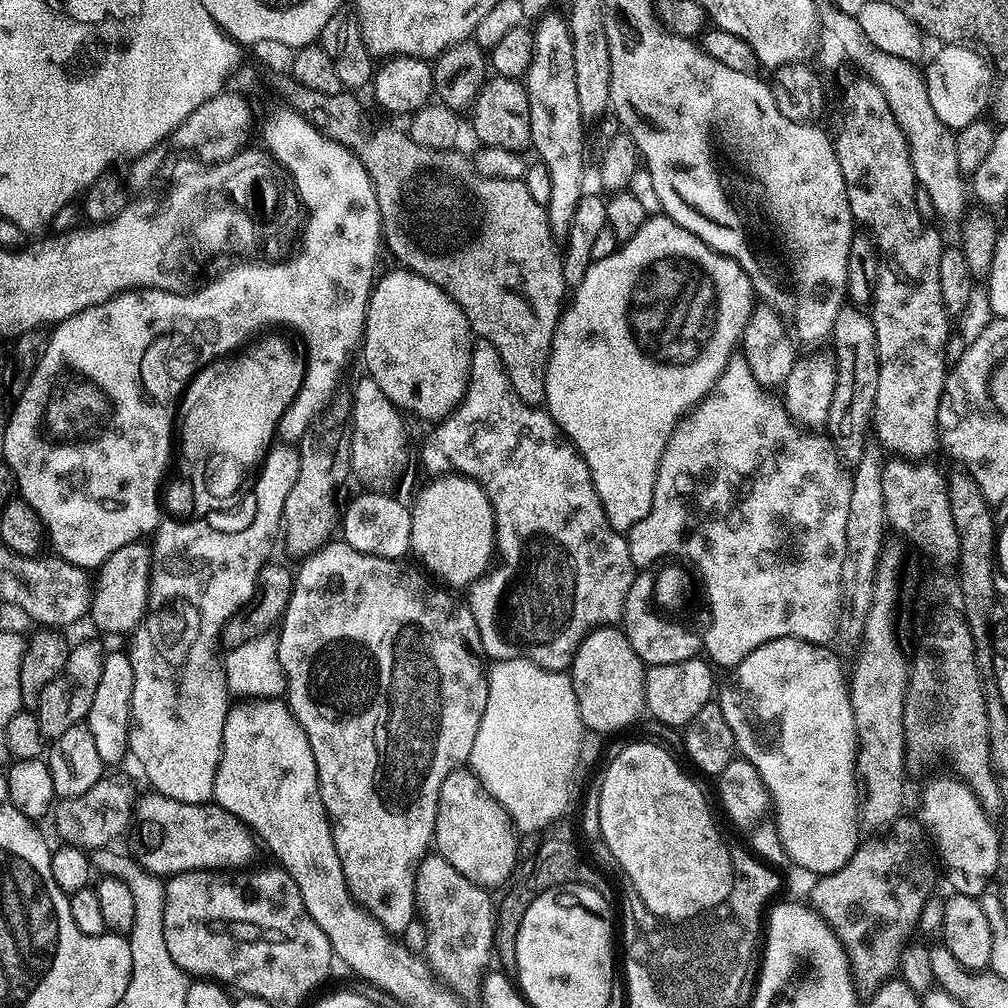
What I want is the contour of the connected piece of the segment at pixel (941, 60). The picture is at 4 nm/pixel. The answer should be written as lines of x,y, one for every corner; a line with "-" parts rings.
943,45
940,48
922,74
927,86
927,97
943,124
950,129
959,130
984,114
983,110
987,102
989,105
992,96
993,69
980,52
971,47

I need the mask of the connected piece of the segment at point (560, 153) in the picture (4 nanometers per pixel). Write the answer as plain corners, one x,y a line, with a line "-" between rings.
548,10
535,21
532,37
534,50
522,83
530,102
531,147
536,148
539,163
550,170
550,202
547,204
549,225
557,238
567,237
574,210
585,196
584,127
586,121
578,106
578,89
574,83
574,46
567,19

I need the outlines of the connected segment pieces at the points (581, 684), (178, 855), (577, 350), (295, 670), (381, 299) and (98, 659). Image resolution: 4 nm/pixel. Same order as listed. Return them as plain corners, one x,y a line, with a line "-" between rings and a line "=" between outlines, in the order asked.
616,626
593,629
572,655
570,675
574,694
578,698
578,710
585,729
597,734
620,732
628,728
644,707
644,673
646,666
634,654
634,646
=
155,790
135,801
132,834
133,859
156,877
167,878
183,872
238,870
247,864
256,847
255,837
236,816
215,802
178,802
=
663,214
649,215
642,230
638,230
634,238
623,241
616,252
610,254
610,258
593,260
592,265
586,270
586,278
582,278
582,282
571,293
566,307
560,313
560,320
556,324
556,333
552,339
552,353
546,370
544,404
548,415
555,420
561,432
571,440
572,445
580,452
580,457
586,462
594,486
598,490
598,498
606,510
606,518
610,526
614,526
614,530
626,534
635,524
642,522
642,518
646,518
654,498
654,484
660,459
668,446
668,440
675,432
676,425
711,392
732,361
738,345
743,341
753,307
752,283
740,263
714,251
709,244
690,234
690,230
678,226
670,217
=
329,542
312,555
303,557
299,563
300,569
295,569
290,602
284,611
284,619
278,625
276,641
278,658
284,671
286,703
302,730
306,730
310,750
314,750
318,786
328,811
328,819
332,821
334,850
338,850
342,874
346,874
346,886
350,894
387,932
403,934
418,912
416,871
434,844
434,826
442,784
451,772
468,764
468,755
474,746
474,734
478,734
478,726
486,710
488,672
478,634
478,622
474,622
474,614
467,603
460,601
459,604
451,596
451,591
429,579
415,563
404,564
408,562
403,559
378,558
374,554
362,554
354,550
354,546
343,542
=
407,270
395,271
385,276
383,273
372,285
362,341
364,364
368,367
365,369
367,375
382,386
382,394
386,394
386,398
390,398
397,408
436,422
455,410
464,396
470,374
473,330
459,305
434,286
434,282
=
88,642
80,645
78,648
73,647
66,658
65,668
61,674
40,694
40,701
35,708
35,714
38,718
38,726
42,730
45,741
53,742
58,738
62,738
62,734
66,734
66,730
70,730
70,726
75,724
83,724
87,721
88,711
90,710
90,702
94,702
94,694
98,691
98,682
102,679
102,666
104,665
104,657
106,648
100,644

